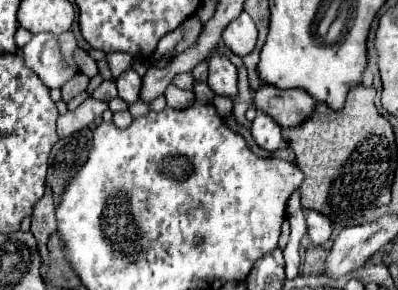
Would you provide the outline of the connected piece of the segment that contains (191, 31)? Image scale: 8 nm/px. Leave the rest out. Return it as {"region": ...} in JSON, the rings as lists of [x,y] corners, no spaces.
{"region":[[[190,16],[182,26],[186,32],[184,32],[184,40],[176,46],[176,52],[184,52],[184,48],[190,48],[190,44],[194,44],[194,40],[198,40],[200,30],[202,30],[198,16]]]}

